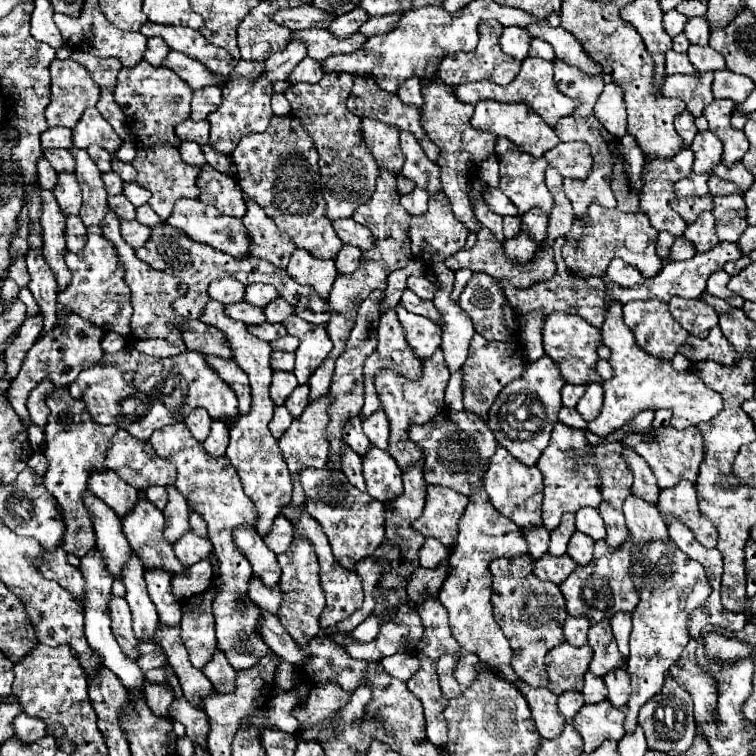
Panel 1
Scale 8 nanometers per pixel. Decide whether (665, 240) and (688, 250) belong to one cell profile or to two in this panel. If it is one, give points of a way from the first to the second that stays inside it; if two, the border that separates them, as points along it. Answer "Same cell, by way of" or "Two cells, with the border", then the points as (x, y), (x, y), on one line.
Two cells, with the border (669, 258), (669, 252), (672, 248), (672, 245), (675, 243), (675, 238)

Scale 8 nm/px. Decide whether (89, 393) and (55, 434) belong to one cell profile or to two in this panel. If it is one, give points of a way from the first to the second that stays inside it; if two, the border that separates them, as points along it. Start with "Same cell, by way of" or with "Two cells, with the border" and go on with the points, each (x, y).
Two cells, with the border (68, 388), (70, 395), (74, 399), (83, 401), (86, 404), (88, 413), (90, 413), (96, 423), (104, 425), (114, 424), (119, 425), (121, 428)

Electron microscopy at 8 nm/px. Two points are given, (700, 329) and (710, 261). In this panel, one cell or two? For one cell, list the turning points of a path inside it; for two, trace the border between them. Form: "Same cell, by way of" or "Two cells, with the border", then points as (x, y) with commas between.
Two cells, with the border (668, 303), (670, 302), (670, 299), (672, 299), (672, 297), (675, 296), (683, 297), (684, 299), (699, 299), (702, 297)

